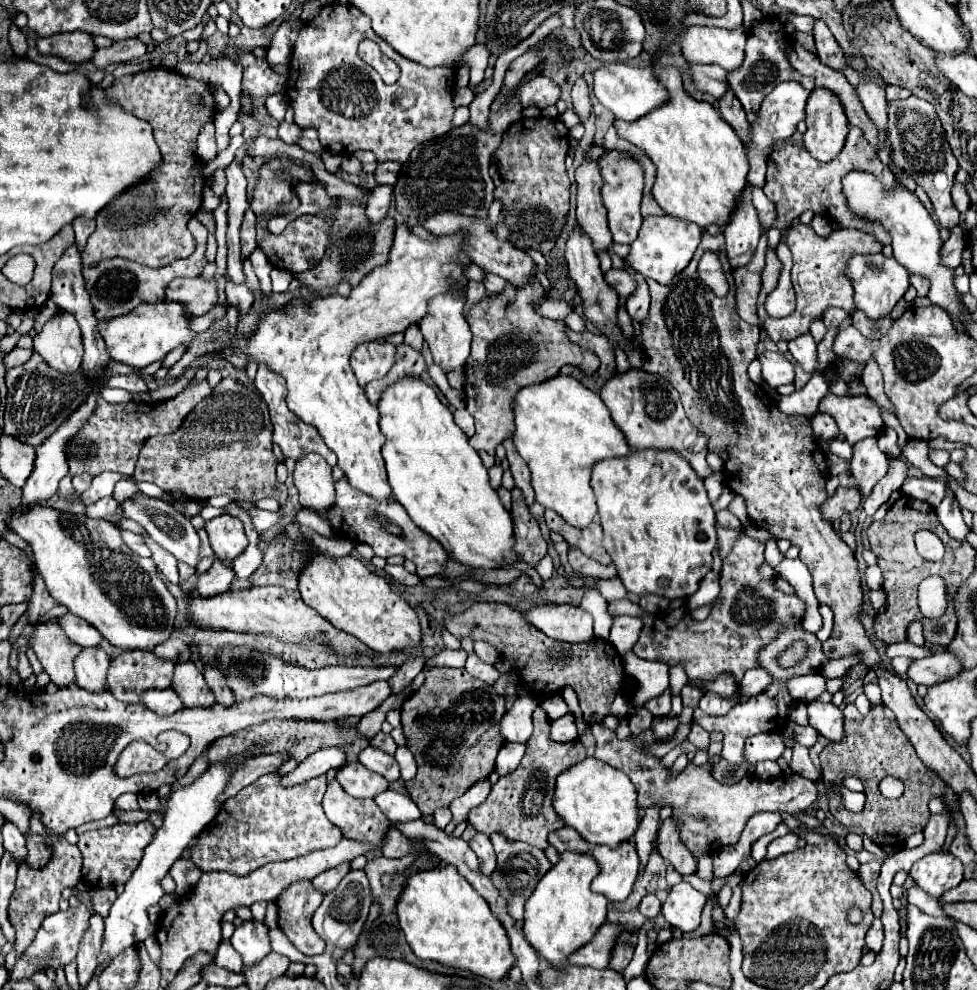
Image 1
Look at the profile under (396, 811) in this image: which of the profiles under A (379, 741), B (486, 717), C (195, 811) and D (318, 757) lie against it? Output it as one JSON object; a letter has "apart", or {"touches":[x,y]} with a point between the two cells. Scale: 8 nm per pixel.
{"A":"apart","B":{"touches":[415,803]},"C":"apart","D":"apart"}

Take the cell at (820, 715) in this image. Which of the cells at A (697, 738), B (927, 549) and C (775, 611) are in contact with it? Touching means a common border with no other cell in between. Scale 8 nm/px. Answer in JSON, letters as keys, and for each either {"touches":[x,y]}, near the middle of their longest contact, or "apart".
{"A":"apart","B":"apart","C":"apart"}

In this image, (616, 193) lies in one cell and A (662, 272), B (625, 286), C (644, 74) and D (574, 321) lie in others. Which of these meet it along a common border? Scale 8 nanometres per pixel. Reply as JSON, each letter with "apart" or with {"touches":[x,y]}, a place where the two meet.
{"A":{"touches":[638,232]},"B":"apart","C":"apart","D":"apart"}

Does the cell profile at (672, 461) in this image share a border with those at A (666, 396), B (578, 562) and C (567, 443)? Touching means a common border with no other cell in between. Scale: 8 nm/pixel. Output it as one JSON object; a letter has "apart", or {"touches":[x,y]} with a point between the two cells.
{"A":{"touches":[677,451]},"B":{"touches":[615,568]},"C":{"touches":[590,478]}}

